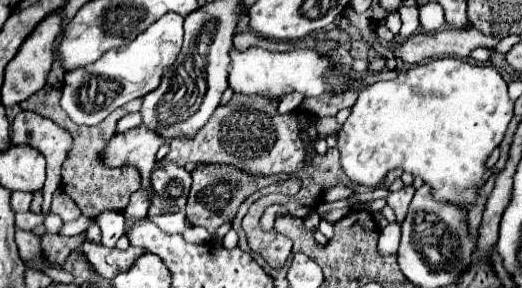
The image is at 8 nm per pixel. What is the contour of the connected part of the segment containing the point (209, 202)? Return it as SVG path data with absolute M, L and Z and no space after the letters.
M197 167L193 171L193 187L187 201L187 221L197 227L205 227L211 237L215 237L219 225L231 221L239 209L239 205L255 191L271 185L275 179L281 179L281 175L263 177L263 179L251 179L251 175L243 171L235 171L235 167Z

